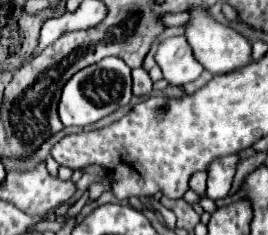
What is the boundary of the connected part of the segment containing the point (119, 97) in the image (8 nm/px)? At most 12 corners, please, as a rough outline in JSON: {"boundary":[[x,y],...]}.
{"boundary":[[104,58],[62,88],[64,126],[88,126],[132,98],[130,68]]}

